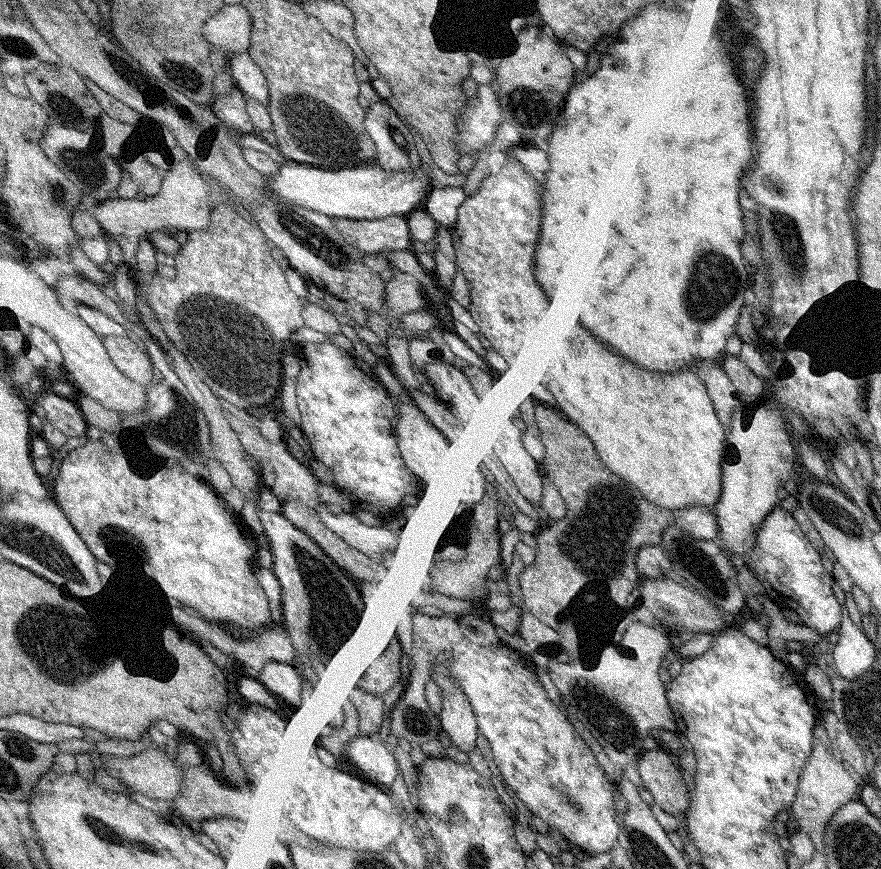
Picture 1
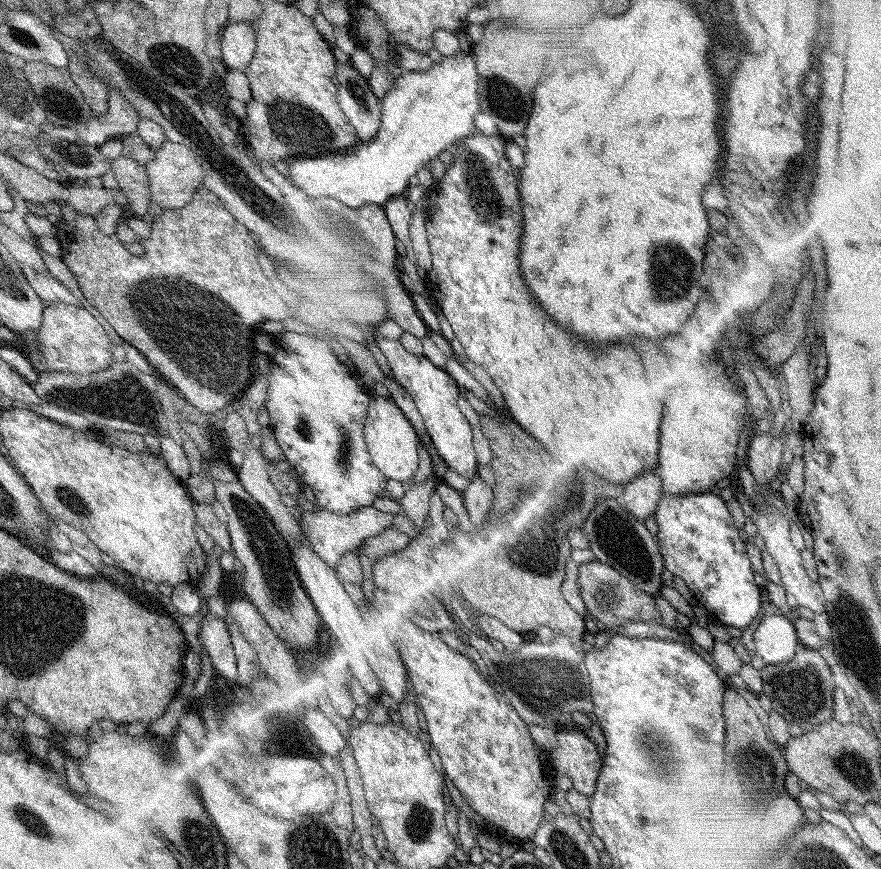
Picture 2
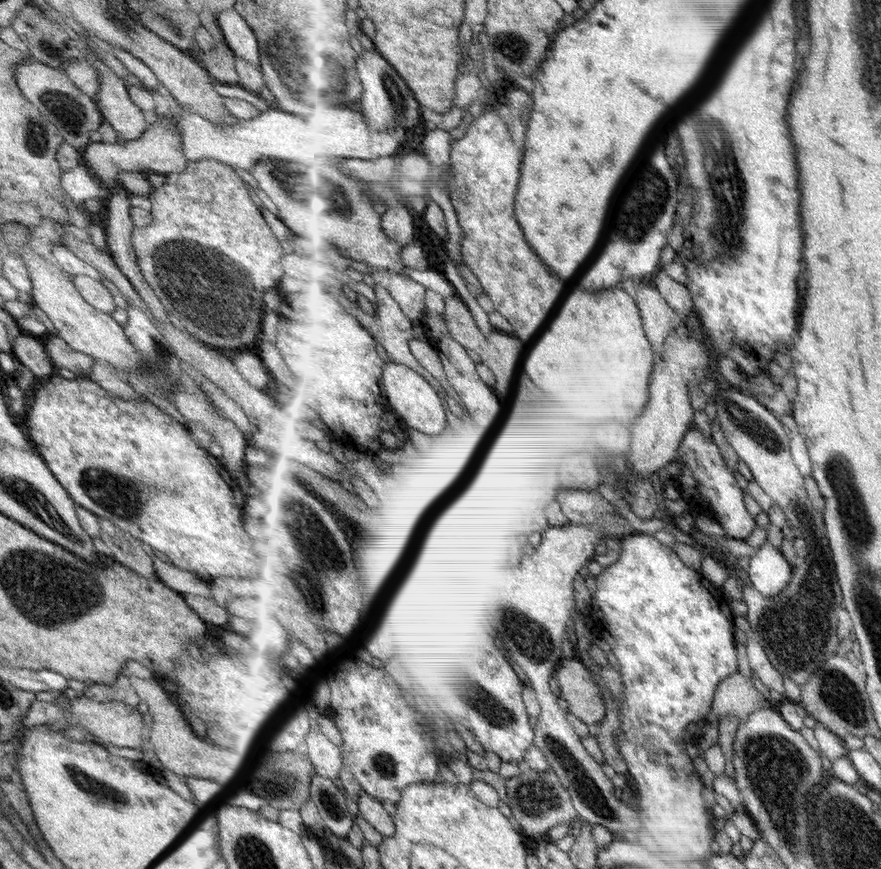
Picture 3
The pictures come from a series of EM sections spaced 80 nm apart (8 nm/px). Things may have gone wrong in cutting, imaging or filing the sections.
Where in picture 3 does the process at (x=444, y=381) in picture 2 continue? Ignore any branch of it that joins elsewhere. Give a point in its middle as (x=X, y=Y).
(x=484, y=405)

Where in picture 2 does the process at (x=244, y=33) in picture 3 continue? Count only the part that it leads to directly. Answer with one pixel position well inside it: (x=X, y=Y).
(x=239, y=41)

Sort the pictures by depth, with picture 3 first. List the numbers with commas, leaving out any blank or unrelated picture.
3, 1, 2

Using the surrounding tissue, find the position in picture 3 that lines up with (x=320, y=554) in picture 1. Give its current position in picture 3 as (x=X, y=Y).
(x=300, y=492)

